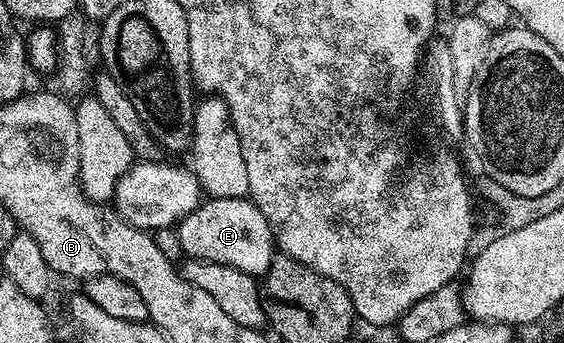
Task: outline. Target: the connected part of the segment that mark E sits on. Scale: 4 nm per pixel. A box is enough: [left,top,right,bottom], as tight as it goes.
[179,197,274,275]

